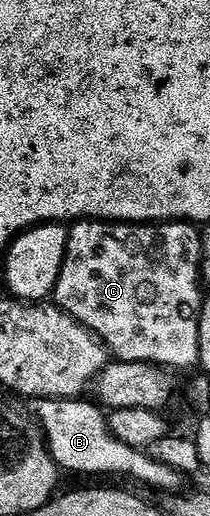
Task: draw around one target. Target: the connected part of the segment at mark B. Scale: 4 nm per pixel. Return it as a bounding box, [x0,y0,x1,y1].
[33,398,184,492]

